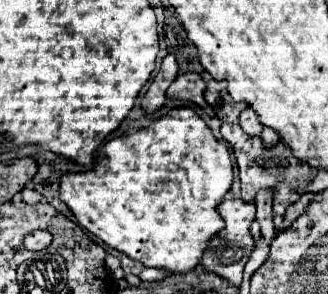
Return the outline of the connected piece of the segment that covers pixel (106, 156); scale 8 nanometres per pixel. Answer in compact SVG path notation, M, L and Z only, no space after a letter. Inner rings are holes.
M188 107L172 109L150 127L116 137L100 147L96 165L88 171L66 173L60 179L60 199L70 207L80 227L98 237L108 247L140 261L144 267L164 269L168 273L188 273L200 265L208 241L224 227L216 207L232 185L232 159L206 123Z

